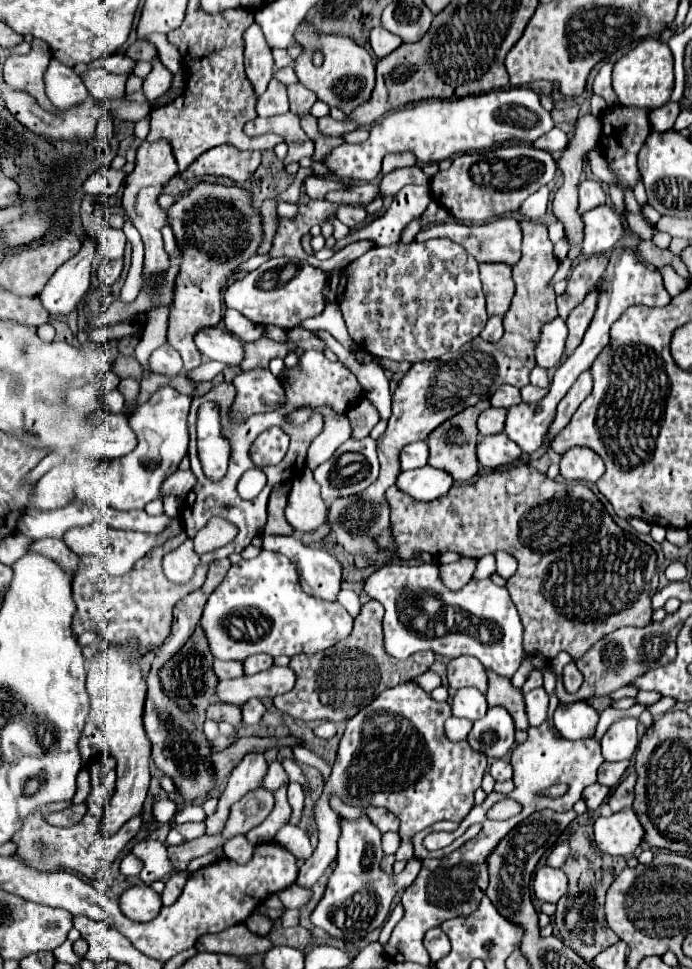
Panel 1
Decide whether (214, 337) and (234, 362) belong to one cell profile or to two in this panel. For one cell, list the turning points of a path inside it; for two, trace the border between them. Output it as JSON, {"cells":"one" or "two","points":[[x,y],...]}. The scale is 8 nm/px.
{"cells":"one","points":[[222,350]]}

